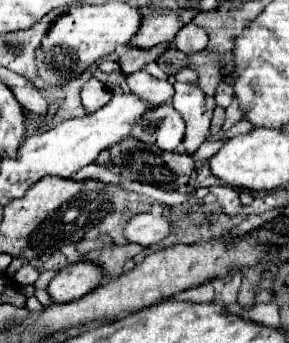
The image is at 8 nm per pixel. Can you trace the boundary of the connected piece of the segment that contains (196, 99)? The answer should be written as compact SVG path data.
M175 83L175 95L173 95L175 109L183 115L187 133L185 133L185 149L187 153L195 153L199 145L205 141L209 133L211 115L215 109L215 97L205 95L197 83Z

